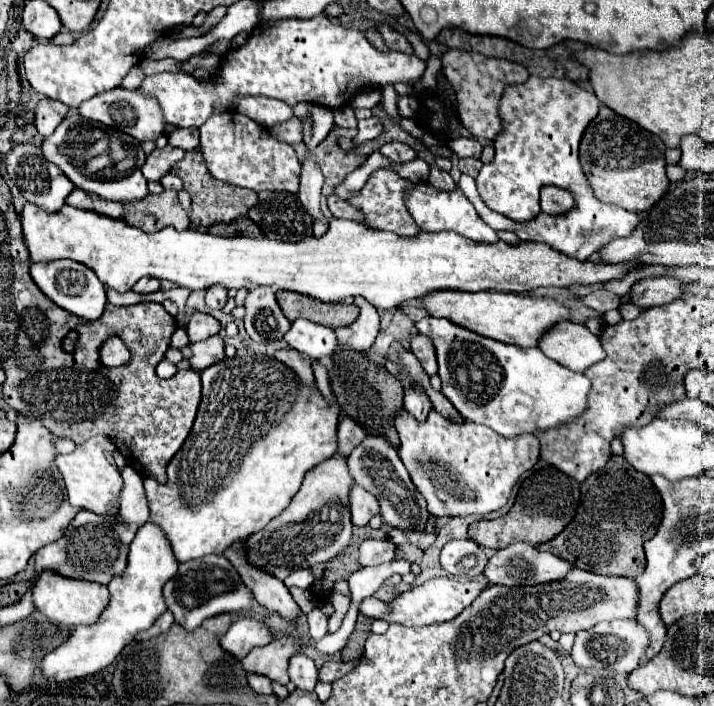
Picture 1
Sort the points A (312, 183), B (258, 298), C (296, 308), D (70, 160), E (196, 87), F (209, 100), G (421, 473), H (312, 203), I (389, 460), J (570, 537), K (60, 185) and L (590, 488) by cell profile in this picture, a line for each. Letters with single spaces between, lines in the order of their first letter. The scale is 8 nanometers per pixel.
A H
B
C
D
E F
G
I
J L
K

